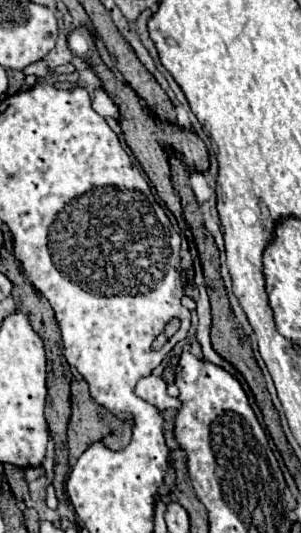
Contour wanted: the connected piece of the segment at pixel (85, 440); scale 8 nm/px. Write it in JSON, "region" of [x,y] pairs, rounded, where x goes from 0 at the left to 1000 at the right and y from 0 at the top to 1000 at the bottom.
{"region":[[[243,715],[236,719],[236,782],[223,797],[229,820],[229,872],[243,872],[262,854],[316,827],[336,827],[369,812],[382,782],[336,760],[322,760],[302,741],[289,719]]]}

